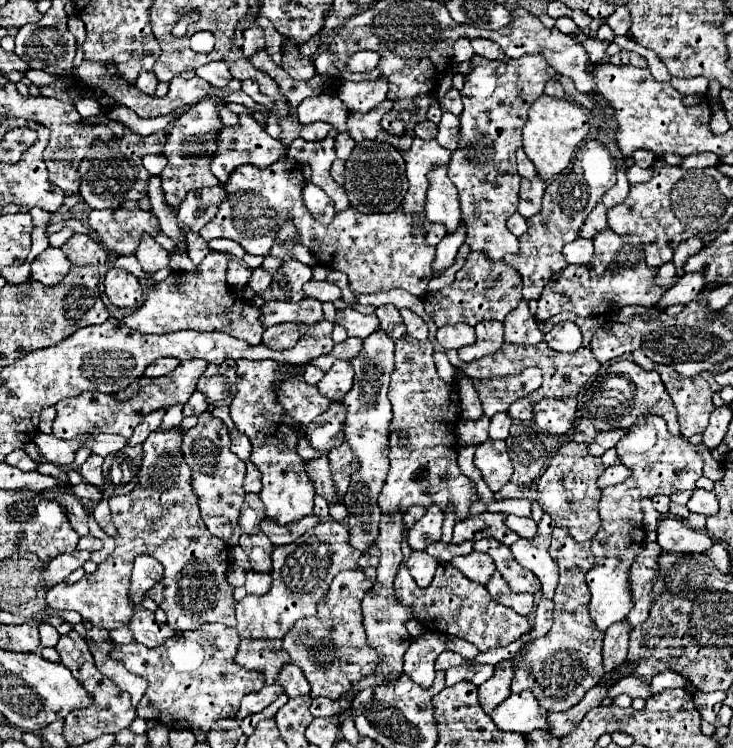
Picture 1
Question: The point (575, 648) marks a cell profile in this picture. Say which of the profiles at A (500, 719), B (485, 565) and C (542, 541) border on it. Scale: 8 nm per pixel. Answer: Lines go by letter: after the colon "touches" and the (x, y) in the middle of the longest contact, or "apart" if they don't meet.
A: touches (535, 698)
B: apart
C: touches (554, 562)

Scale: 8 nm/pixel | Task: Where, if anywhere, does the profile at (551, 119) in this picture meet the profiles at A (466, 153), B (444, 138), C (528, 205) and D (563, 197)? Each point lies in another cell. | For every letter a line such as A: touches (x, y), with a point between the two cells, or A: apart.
A: touches (527, 118)
B: apart
C: touches (541, 178)
D: touches (569, 165)

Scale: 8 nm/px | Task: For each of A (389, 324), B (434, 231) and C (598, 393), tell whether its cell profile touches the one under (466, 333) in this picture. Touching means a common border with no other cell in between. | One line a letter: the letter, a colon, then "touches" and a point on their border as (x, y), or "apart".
A: apart
B: apart
C: apart

